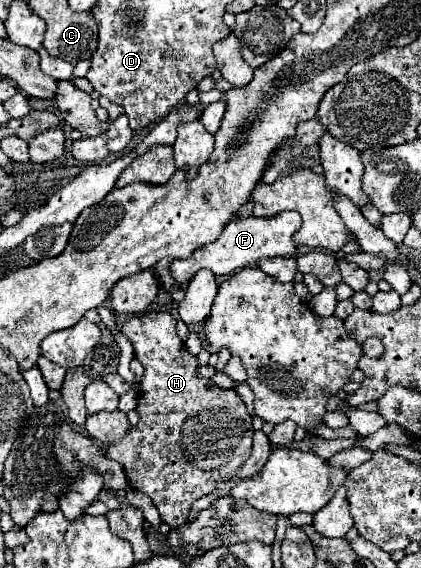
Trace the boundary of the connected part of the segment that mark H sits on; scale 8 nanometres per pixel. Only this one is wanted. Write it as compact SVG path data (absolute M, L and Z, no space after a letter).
M169 312L133 314L121 326L135 348L135 358L145 368L137 402L141 420L119 440L119 446L109 446L105 454L131 474L129 486L145 492L171 528L187 522L197 498L235 476L251 454L255 432L235 390L221 390L209 378L197 376L197 358L187 352L175 328L177 320Z

